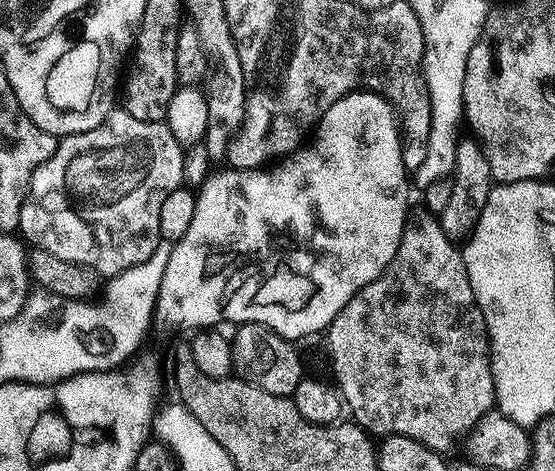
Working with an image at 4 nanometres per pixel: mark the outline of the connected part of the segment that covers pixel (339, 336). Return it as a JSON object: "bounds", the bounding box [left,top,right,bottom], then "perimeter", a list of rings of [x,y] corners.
{"bounds":[328,210,496,454],"perimeter":[[[421,210],[422,212],[418,212],[409,217],[407,219],[406,225],[404,226],[404,230],[402,231],[402,237],[400,238],[400,246],[396,246],[396,258],[392,258],[392,262],[387,268],[383,269],[380,274],[380,278],[376,278],[372,282],[368,282],[368,286],[364,286],[363,288],[357,289],[354,295],[347,299],[346,303],[339,307],[338,313],[336,314],[336,318],[331,320],[330,326],[328,329],[328,335],[330,335],[330,358],[334,362],[334,374],[338,378],[336,381],[336,387],[344,401],[345,407],[348,409],[349,415],[350,412],[352,415],[353,423],[357,424],[358,427],[366,429],[367,433],[371,437],[374,438],[385,438],[387,436],[407,436],[408,438],[412,438],[416,442],[420,442],[424,446],[428,446],[433,452],[439,454],[446,454],[446,451],[449,450],[450,446],[454,442],[454,438],[456,435],[464,434],[468,432],[471,428],[473,428],[481,416],[491,411],[495,407],[496,401],[494,398],[494,371],[492,370],[492,366],[490,365],[490,335],[488,334],[488,330],[486,329],[486,323],[484,322],[484,314],[480,310],[480,306],[476,302],[476,298],[474,297],[474,291],[472,290],[472,282],[468,282],[468,270],[464,266],[464,262],[462,261],[462,253],[460,251],[459,245],[450,241],[447,236],[444,234],[444,230],[442,229],[442,221],[439,219],[435,213],[429,210]]]}

